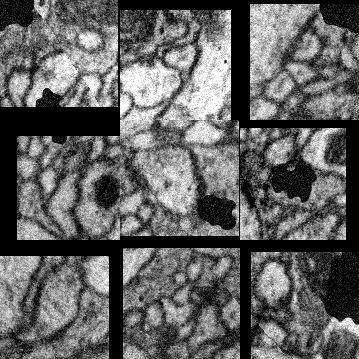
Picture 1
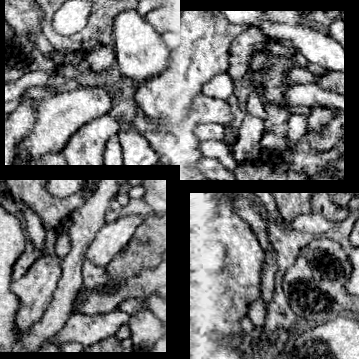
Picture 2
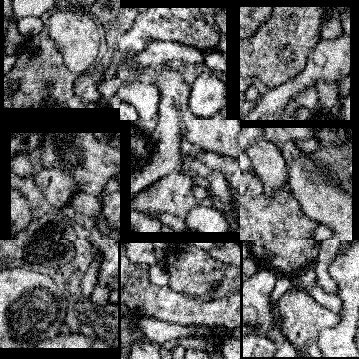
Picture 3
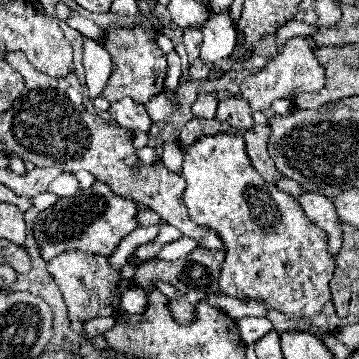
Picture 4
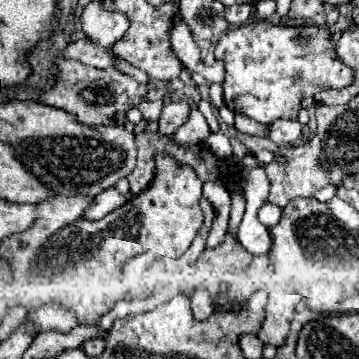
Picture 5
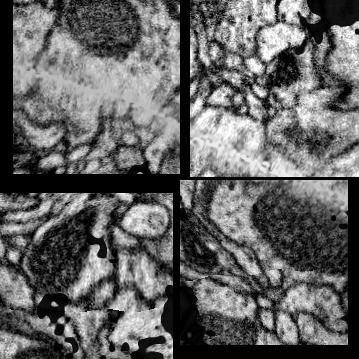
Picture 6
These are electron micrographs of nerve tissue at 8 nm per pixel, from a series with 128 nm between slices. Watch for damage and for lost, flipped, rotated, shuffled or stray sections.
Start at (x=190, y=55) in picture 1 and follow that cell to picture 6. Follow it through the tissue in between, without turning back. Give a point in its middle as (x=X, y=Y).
(x=140, y=50)

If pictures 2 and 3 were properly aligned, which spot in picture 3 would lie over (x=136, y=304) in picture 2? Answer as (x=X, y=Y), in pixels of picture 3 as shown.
(x=208, y=329)

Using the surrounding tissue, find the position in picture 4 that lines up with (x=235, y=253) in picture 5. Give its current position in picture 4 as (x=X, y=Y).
(x=154, y=235)

